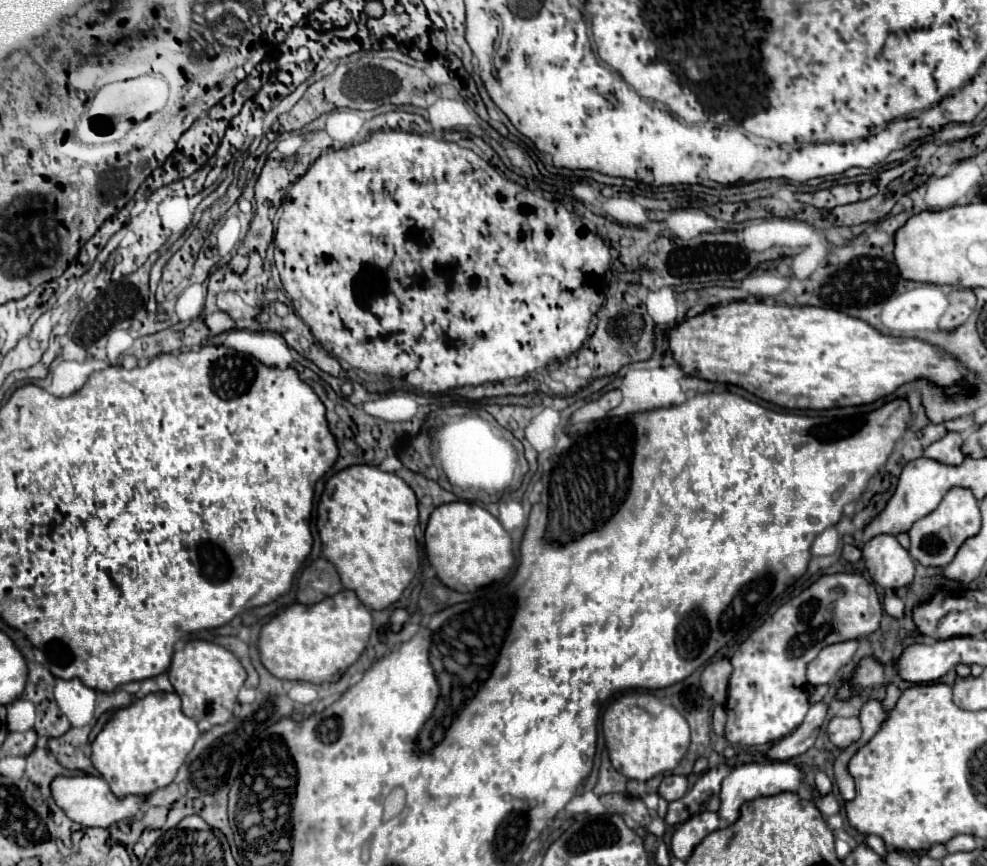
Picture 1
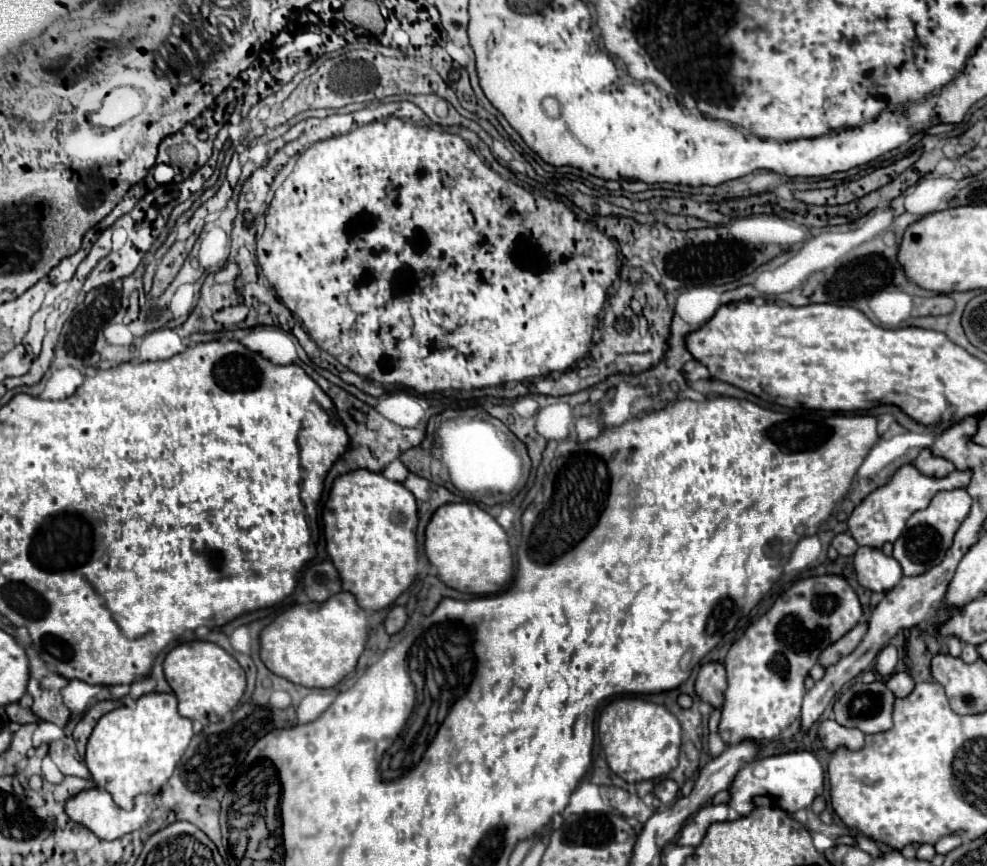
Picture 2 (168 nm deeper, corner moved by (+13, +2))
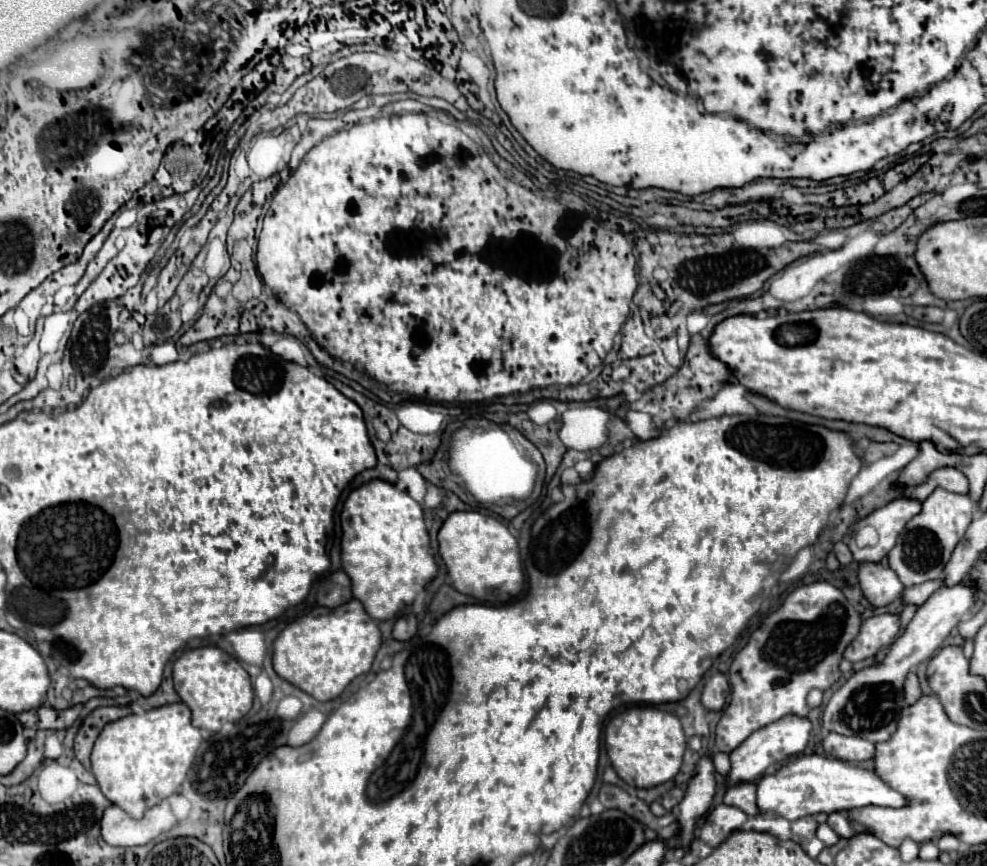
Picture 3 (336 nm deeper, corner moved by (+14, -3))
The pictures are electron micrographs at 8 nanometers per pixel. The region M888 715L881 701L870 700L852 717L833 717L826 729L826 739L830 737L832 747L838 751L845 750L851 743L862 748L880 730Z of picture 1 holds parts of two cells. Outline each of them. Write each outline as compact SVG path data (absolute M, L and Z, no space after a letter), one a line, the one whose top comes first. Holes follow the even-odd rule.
M870 700L864 703L861 710L857 712L857 715L861 721L862 734L854 745L856 745L857 748L862 748L862 746L866 745L869 739L880 730L880 726L882 726L882 723L884 723L888 717L889 712L884 711L881 701Z
M857 714L852 717L835 716L829 721L826 739L834 743L832 747L838 751L845 750L851 743L857 742L862 734L861 721Z

